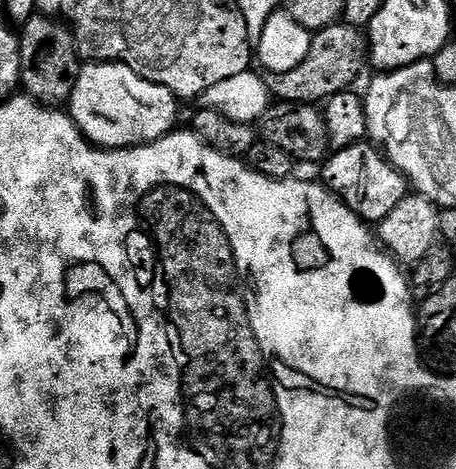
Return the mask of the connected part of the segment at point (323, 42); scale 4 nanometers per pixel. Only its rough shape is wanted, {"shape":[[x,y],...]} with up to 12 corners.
{"shape":[[343,21],[313,34],[302,65],[267,76],[281,103],[323,104],[349,90],[369,55]]}

